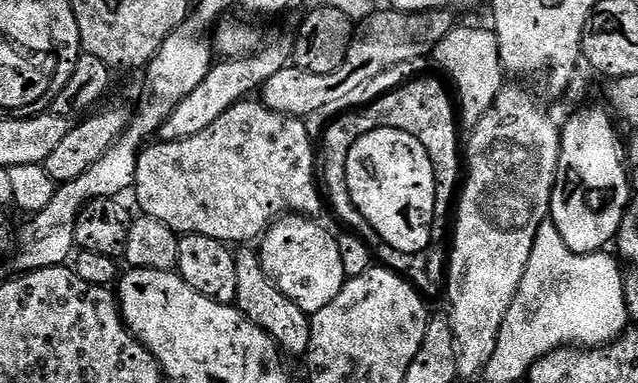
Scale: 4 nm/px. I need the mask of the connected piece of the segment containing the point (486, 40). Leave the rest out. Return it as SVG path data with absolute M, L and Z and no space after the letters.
M453 27L446 35L446 39L442 39L442 43L436 46L435 57L437 63L446 72L452 73L452 81L457 89L455 92L458 94L458 117L463 128L468 131L475 129L506 84L506 70L500 62L500 48L495 32L491 28L460 29L460 27Z

